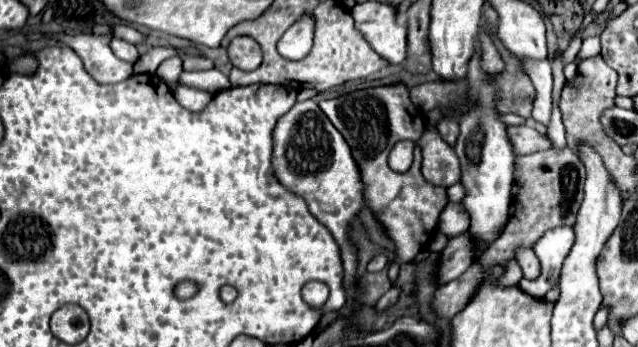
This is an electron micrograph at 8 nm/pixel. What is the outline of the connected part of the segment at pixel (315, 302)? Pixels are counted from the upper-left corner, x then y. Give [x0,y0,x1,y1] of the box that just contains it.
[302,282,329,308]

